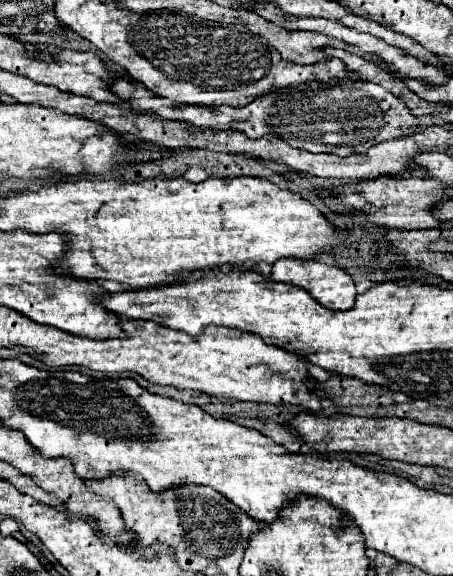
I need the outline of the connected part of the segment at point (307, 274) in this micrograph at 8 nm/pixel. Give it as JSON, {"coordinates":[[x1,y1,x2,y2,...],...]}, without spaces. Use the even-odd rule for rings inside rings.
{"coordinates":[[281,258,281,262,273,264,273,272,271,272,271,280,273,282,285,282,285,284,293,284,297,288,307,290,321,306,329,308,329,310,349,310,355,304,355,284,353,278,337,268,337,266,329,266,323,262,315,262,315,260,293,260,293,258]]}

